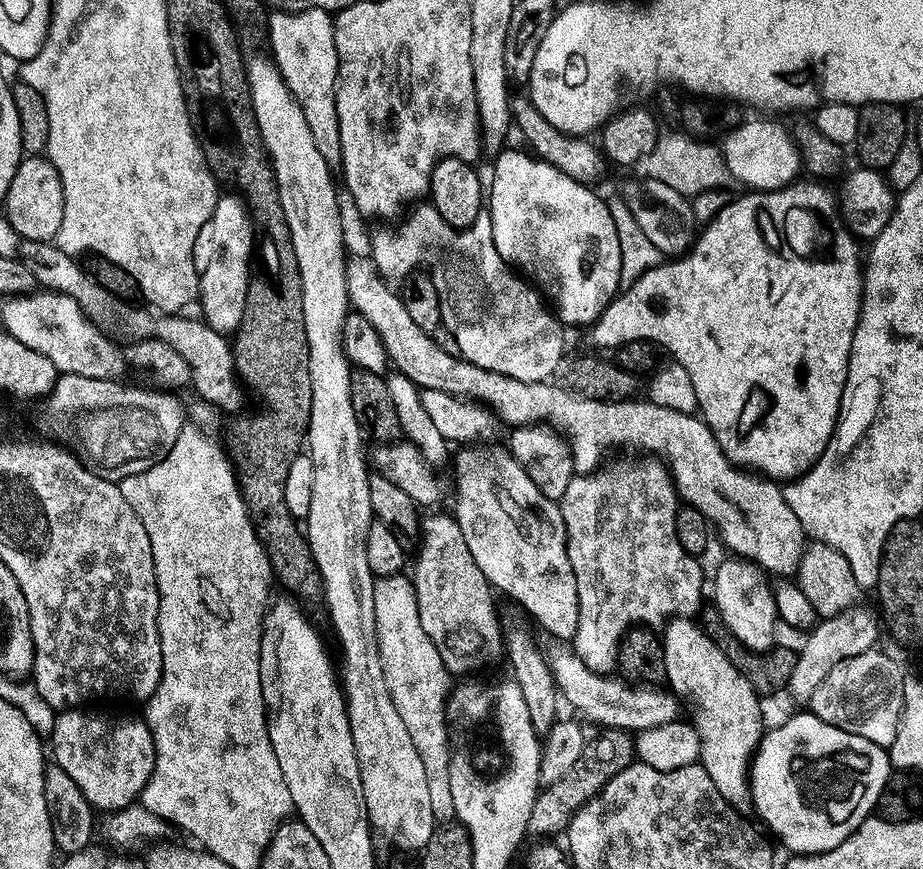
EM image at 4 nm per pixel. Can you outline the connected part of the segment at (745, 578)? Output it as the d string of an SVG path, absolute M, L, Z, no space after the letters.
M747 558L724 560L716 568L716 585L710 592L716 595L714 607L720 613L725 629L732 632L738 642L752 651L766 652L776 644L778 617L772 585L763 568Z

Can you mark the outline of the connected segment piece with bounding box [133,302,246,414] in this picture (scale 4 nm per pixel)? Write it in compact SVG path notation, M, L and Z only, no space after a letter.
M133 303L133 342L137 344L143 340L161 340L170 346L174 346L174 350L178 350L178 354L182 354L182 358L186 358L186 366L190 366L190 388L197 392L199 399L205 404L212 405L213 408L223 412L232 412L236 414L241 411L240 406L244 402L246 394L237 375L234 366L234 358L232 357L232 345L229 337L223 332L214 330L209 324L204 323L203 319L195 318L191 320L188 316L155 316L143 303Z

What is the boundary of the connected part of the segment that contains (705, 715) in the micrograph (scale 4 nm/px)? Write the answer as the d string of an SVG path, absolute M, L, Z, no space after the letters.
M669 619L662 628L662 643L666 662L667 687L681 701L689 700L693 710L696 711L694 727L696 733L700 735L699 763L704 765L706 774L710 774L713 788L718 790L718 794L722 794L727 804L731 804L737 810L744 810L744 807L747 809L752 802L750 765L760 746L760 737L766 731L764 716L760 713L761 697L757 695L754 686L738 672L737 667L726 658L726 654L719 648L717 641L703 630L695 619Z

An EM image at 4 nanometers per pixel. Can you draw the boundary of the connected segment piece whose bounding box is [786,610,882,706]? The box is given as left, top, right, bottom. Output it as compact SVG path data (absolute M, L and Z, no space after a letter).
M856 611L840 612L837 616L821 619L805 635L804 645L796 653L797 661L786 689L787 695L792 695L800 706L807 705L811 701L814 690L822 686L822 678L826 678L826 674L830 674L830 670L838 666L838 662L854 658L854 654L873 651L877 647L876 635L882 632L881 625L877 621L876 625L866 613Z

